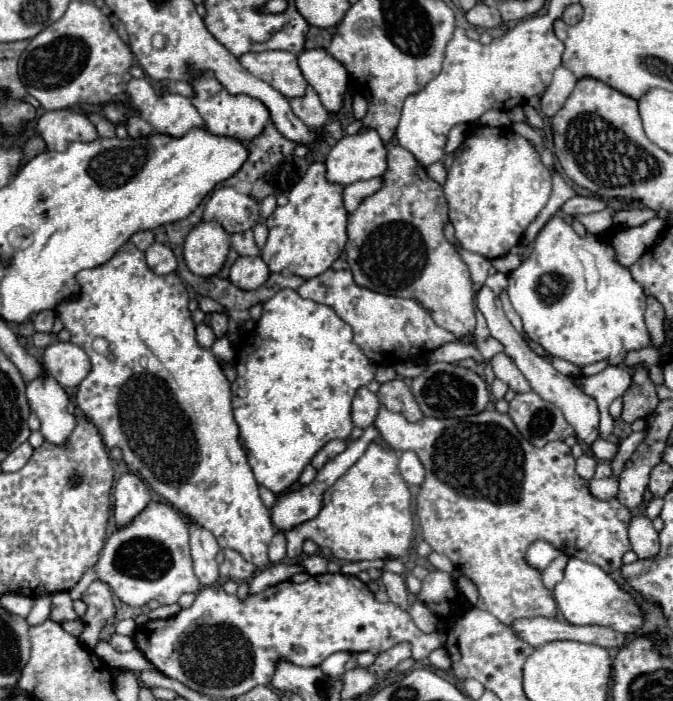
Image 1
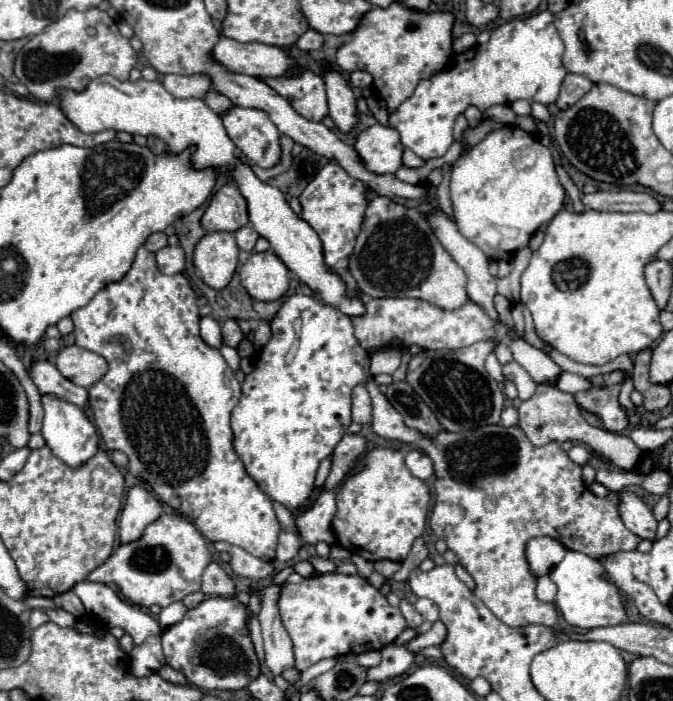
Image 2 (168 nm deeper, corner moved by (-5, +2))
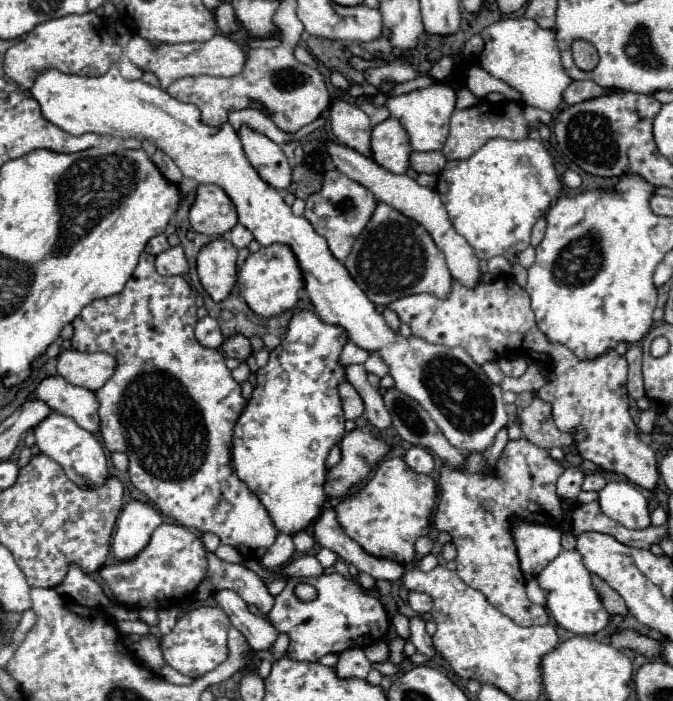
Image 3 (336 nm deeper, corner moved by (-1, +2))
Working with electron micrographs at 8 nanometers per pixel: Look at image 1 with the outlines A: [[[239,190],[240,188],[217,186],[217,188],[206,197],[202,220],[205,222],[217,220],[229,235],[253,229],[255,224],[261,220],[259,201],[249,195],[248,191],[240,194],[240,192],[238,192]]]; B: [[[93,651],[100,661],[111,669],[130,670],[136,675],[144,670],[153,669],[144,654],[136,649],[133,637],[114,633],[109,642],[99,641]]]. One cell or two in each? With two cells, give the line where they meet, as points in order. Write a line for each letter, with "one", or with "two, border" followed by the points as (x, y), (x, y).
A: one
B: two, border (109, 642), (117, 651), (125, 652), (135, 649)

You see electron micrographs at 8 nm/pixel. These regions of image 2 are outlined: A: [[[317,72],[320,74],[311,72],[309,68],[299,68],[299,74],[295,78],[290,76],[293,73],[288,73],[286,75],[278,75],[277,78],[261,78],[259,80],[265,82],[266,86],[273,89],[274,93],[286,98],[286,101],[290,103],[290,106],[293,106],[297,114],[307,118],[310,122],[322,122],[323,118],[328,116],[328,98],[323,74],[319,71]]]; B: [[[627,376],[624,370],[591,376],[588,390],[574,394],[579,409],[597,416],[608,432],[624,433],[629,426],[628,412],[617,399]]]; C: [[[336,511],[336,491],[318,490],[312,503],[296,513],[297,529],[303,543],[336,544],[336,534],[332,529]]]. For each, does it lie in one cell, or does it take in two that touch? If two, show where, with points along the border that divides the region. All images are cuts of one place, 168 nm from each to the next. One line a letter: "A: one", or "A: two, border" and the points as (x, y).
A: one
B: one
C: one

